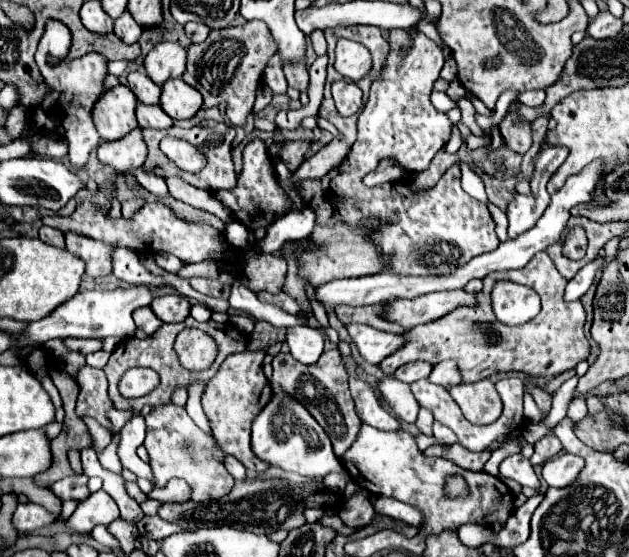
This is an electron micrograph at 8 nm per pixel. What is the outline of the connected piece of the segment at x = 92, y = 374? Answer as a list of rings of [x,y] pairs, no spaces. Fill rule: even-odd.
[[[85,365],[77,377],[79,383],[79,399],[77,399],[77,415],[89,415],[95,417],[103,427],[111,427],[109,419],[105,417],[109,409],[113,409],[113,403],[107,397],[107,377],[101,369]]]

